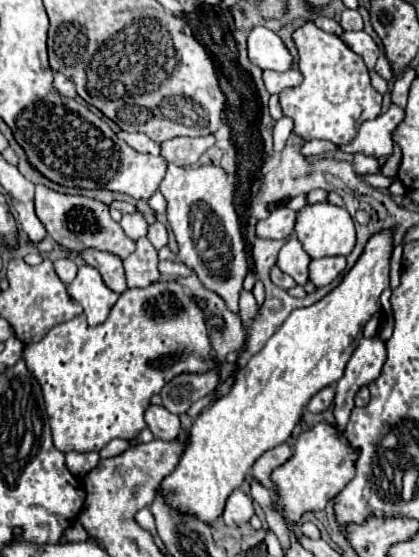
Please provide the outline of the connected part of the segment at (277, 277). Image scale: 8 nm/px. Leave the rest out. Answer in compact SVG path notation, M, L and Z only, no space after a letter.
M276 265L270 269L270 279L272 279L272 283L274 283L274 285L278 285L278 287L282 287L282 289L290 289L290 287L294 287L294 285L296 285L296 283L294 283L294 279L292 279L290 275L282 273Z

